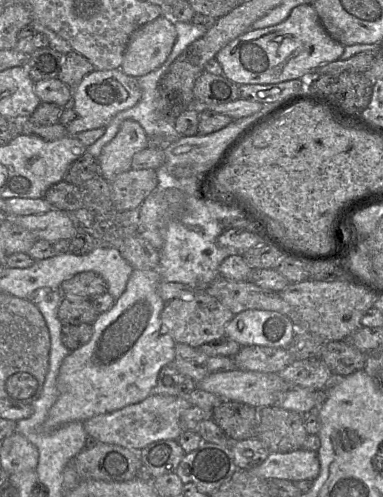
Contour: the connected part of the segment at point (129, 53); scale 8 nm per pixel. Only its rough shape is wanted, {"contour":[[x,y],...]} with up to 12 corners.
{"contour":[[164,14],[130,37],[120,69],[138,78],[159,68],[176,42]]}

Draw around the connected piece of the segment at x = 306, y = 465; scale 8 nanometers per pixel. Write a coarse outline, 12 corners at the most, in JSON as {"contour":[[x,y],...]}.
{"contour":[[317,452],[270,453],[249,472],[266,481],[314,481]]}

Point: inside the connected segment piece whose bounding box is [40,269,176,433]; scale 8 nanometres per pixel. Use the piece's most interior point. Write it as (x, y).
(119, 366)

